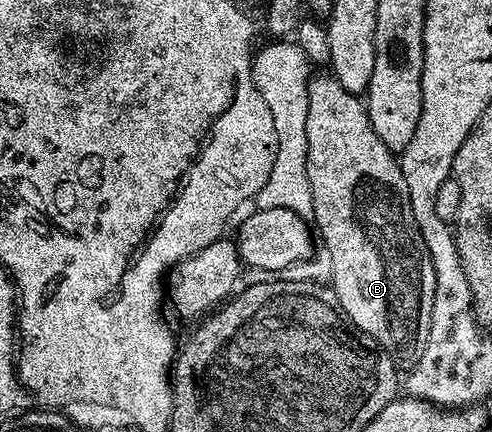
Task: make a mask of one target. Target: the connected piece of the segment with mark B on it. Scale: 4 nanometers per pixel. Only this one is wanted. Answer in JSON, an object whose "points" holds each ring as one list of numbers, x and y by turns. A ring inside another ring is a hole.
{"points":[[328,73,318,76,315,74,309,78,306,139,306,173,311,191,310,219,319,238,321,235,325,245,328,246,325,247,326,253,333,265,333,275,330,282,332,291,338,297,338,301,342,301,342,309,350,317,350,321,354,321,354,325,358,329,362,329,370,337,374,337,374,341,380,344,392,356,393,360,399,361,401,364,404,362,405,365,414,364,418,361,418,357,422,357,422,349,426,349,426,337,430,337,430,309,434,309,434,265,430,261,430,253,426,251,426,241,422,241,422,233,418,233,414,212,410,210,410,191,407,188,406,177,402,174,399,160,395,152,383,144,382,139,374,132,365,102,359,96,349,93,335,76]]}

